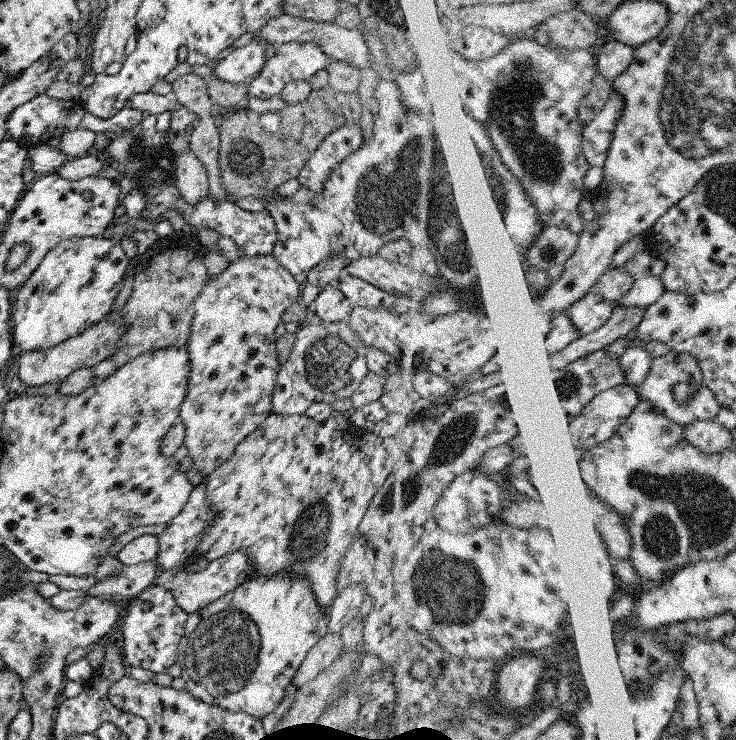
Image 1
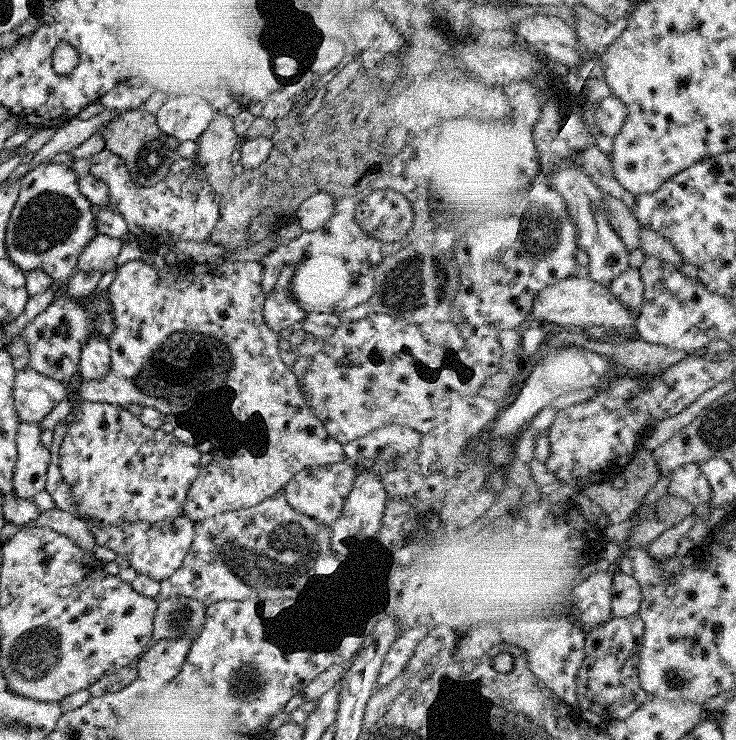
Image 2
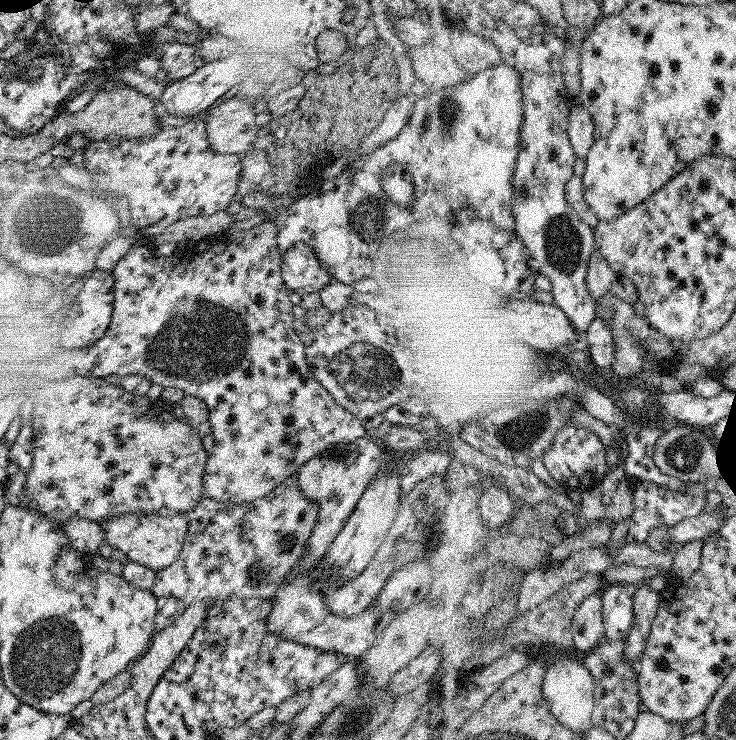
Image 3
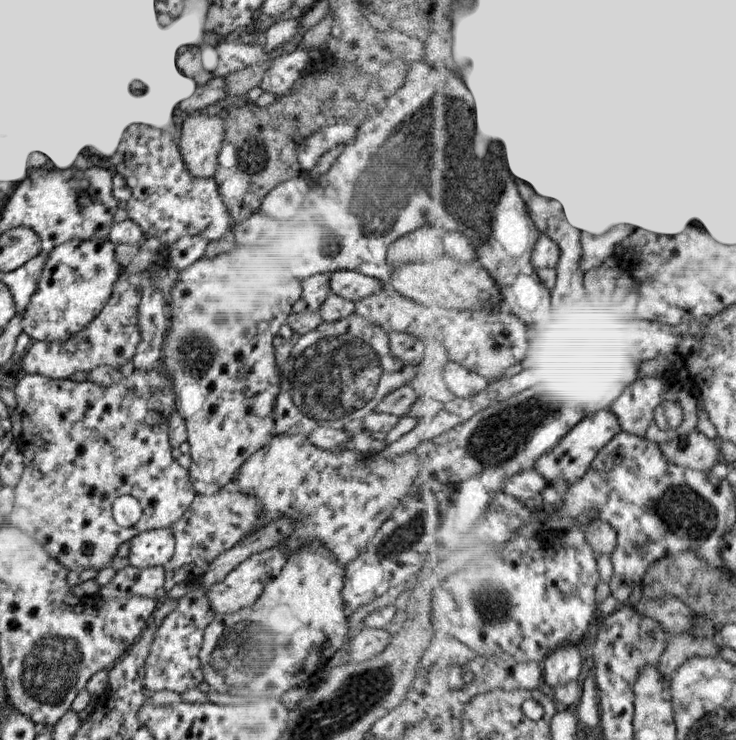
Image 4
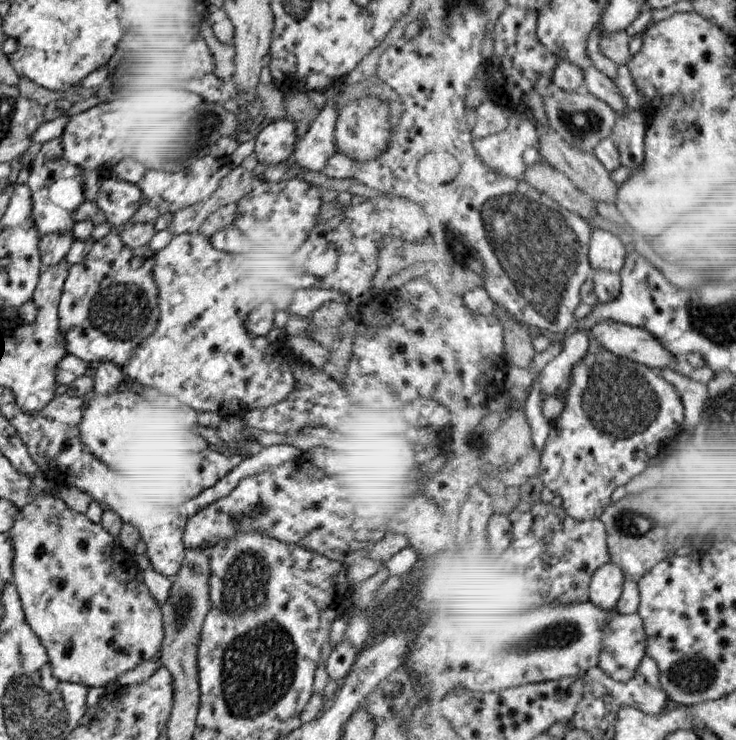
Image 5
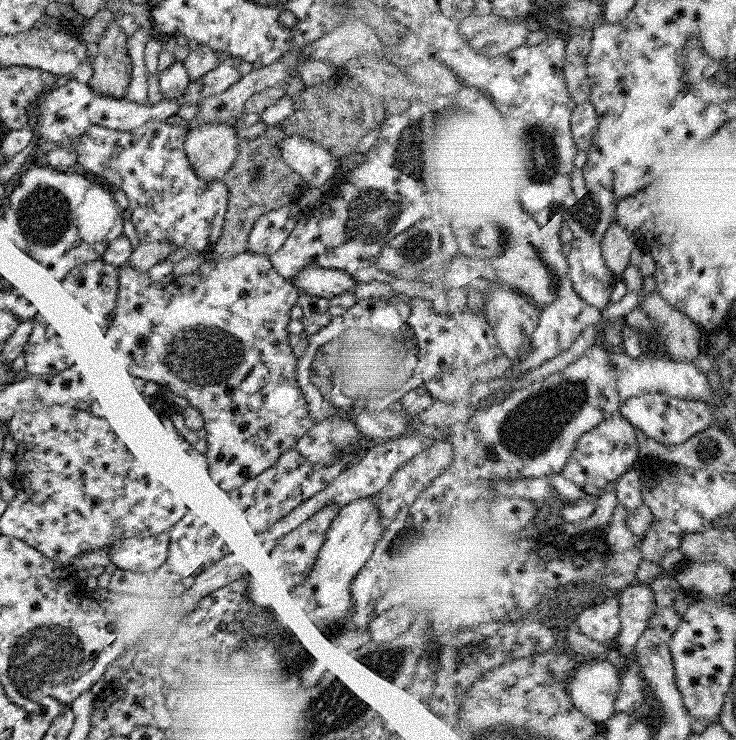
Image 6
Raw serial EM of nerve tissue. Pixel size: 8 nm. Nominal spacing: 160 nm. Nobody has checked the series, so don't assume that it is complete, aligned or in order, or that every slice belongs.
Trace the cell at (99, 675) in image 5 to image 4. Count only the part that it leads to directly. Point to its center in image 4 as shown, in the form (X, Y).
(49, 642)

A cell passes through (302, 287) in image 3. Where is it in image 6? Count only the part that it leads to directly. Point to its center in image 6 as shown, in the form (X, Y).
(313, 281)

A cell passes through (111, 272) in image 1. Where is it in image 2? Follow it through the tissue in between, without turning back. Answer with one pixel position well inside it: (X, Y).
(95, 361)

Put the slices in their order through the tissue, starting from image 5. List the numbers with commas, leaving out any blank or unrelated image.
5, 2, 3, 6, 4, 1

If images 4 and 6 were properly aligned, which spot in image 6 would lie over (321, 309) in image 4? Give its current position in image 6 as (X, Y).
(325, 310)

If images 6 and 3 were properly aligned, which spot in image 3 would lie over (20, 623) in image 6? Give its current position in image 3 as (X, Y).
(21, 619)

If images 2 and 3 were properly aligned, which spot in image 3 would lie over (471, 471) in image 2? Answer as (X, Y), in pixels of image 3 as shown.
(476, 467)

